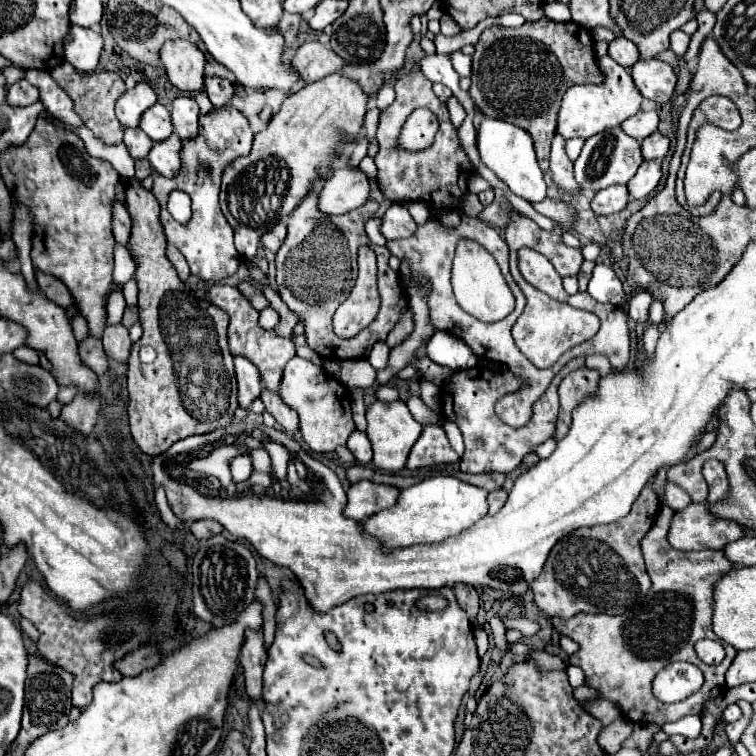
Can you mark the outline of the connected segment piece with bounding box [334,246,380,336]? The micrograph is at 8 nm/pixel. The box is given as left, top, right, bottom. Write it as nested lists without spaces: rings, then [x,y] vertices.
[[[370,246],[358,248],[358,278],[350,296],[334,314],[338,336],[356,336],[378,314],[380,294],[376,288],[376,254]]]

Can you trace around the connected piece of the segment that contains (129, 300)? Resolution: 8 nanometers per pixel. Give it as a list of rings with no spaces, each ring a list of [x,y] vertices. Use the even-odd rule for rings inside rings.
[[[130,278],[130,280],[124,284],[122,292],[124,292],[126,304],[128,304],[128,306],[134,306],[134,304],[136,304],[136,298],[138,298],[138,286],[136,286],[136,280]]]

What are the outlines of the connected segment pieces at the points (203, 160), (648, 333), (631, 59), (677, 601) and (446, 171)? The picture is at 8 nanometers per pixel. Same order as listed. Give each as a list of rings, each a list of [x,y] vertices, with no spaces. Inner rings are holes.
[[[224,106],[200,118],[198,136],[194,140],[184,142],[182,168],[176,178],[164,178],[162,174],[152,172],[154,178],[152,194],[160,202],[160,224],[164,228],[166,242],[174,244],[184,254],[190,272],[200,280],[214,280],[214,282],[224,280],[236,274],[236,270],[242,264],[242,256],[234,248],[232,226],[226,222],[220,210],[218,194],[220,194],[220,178],[224,168],[238,156],[246,156],[250,148],[252,148],[252,130],[248,126],[246,116],[238,112],[234,106]],[[172,190],[182,190],[192,198],[192,218],[186,224],[176,222],[166,210],[168,194]]]
[[[648,324],[646,330],[644,330],[644,350],[646,350],[648,356],[654,352],[658,336],[660,336],[660,326],[658,324]]]
[[[626,38],[612,40],[608,46],[608,54],[614,56],[614,60],[618,60],[618,64],[622,64],[624,68],[632,68],[640,60],[640,52],[636,44]]]
[[[662,506],[658,510],[658,516],[654,518],[654,524],[652,524],[650,532],[642,538],[642,552],[644,552],[644,560],[646,560],[646,570],[648,570],[650,580],[652,580],[652,588],[646,594],[642,608],[638,608],[636,612],[628,610],[628,612],[624,612],[620,616],[578,614],[578,616],[574,616],[570,620],[552,618],[554,628],[560,634],[566,634],[574,642],[580,644],[580,650],[570,656],[570,664],[580,666],[584,670],[586,678],[588,678],[588,686],[596,688],[604,700],[610,700],[620,710],[624,710],[624,716],[630,718],[632,722],[666,724],[666,722],[676,722],[678,718],[688,716],[688,714],[700,714],[702,704],[706,700],[710,700],[710,698],[714,698],[714,696],[724,692],[724,688],[726,688],[724,674],[726,674],[726,670],[730,668],[730,664],[732,664],[732,660],[736,656],[736,648],[734,646],[722,644],[724,650],[726,650],[726,658],[720,664],[710,666],[710,664],[704,664],[694,652],[694,642],[698,642],[700,638],[718,640],[718,636],[712,632],[712,612],[714,612],[714,608],[712,608],[712,602],[714,602],[712,600],[712,592],[714,592],[714,584],[724,574],[728,574],[734,568],[734,564],[730,560],[726,560],[724,550],[702,550],[702,552],[678,552],[678,550],[674,550],[668,544],[668,540],[666,540],[668,520],[672,520],[672,516],[674,516],[674,510],[668,508],[668,506]],[[678,660],[686,660],[686,662],[696,664],[704,672],[704,684],[694,696],[688,696],[688,698],[684,698],[680,702],[674,702],[674,704],[664,704],[664,702],[654,698],[654,694],[652,694],[652,680],[662,670],[662,666],[666,666],[670,662],[678,662]]]
[[[412,70],[406,76],[402,76],[394,84],[394,90],[396,90],[396,100],[392,106],[382,110],[380,126],[376,132],[380,152],[374,158],[374,162],[378,166],[378,184],[380,184],[382,194],[392,202],[412,202],[412,200],[428,202],[434,214],[442,214],[446,210],[458,210],[460,202],[464,200],[468,192],[468,180],[474,174],[474,166],[468,160],[458,140],[456,128],[450,122],[446,104],[440,102],[440,98],[432,92],[432,82],[420,70]],[[416,108],[432,110],[440,120],[440,130],[432,146],[412,152],[412,150],[404,150],[398,146],[398,136],[402,130],[402,124]]]

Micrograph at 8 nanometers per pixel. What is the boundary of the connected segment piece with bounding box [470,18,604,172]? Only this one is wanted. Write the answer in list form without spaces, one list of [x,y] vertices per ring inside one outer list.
[[[538,20],[522,28],[490,26],[480,34],[472,62],[470,94],[474,104],[490,118],[518,124],[530,132],[542,172],[548,172],[550,142],[556,132],[558,108],[564,92],[574,84],[600,84],[604,80],[594,54],[592,32],[576,22]]]

